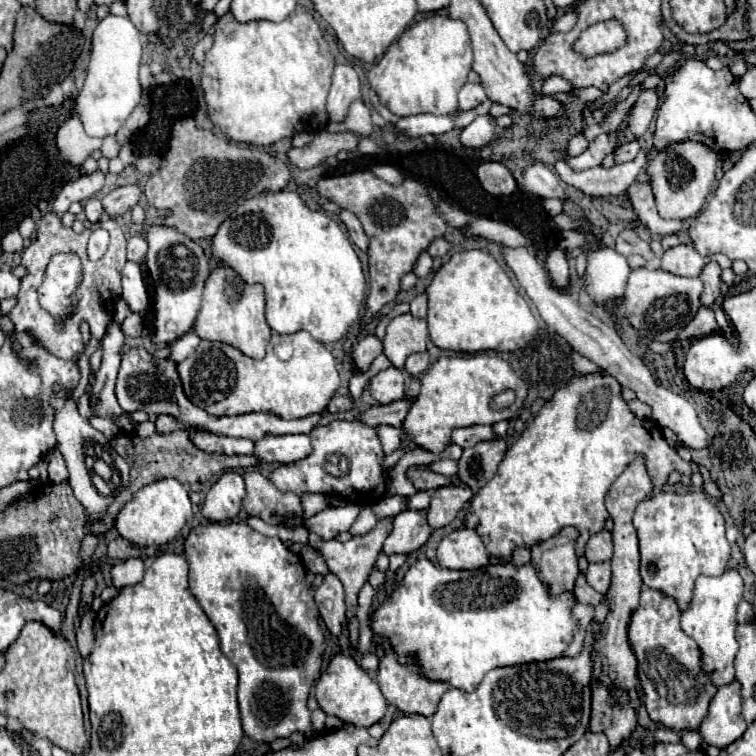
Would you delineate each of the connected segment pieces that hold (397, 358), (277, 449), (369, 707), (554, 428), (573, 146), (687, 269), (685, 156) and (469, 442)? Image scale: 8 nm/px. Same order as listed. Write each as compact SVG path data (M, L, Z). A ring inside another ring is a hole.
M413 314L397 316L387 326L383 348L395 368L403 368L405 358L413 352L423 352L427 342L427 320L415 318Z
M287 434L287 436L265 436L255 442L255 456L263 462L289 464L303 460L313 452L311 438L307 434Z
M343 654L333 656L327 670L321 672L315 684L315 698L319 702L319 708L325 714L337 716L339 720L347 724L363 726L363 728L377 724L385 716L385 710L387 710L387 700L383 698L373 676L361 670L351 656L343 656Z
M589 374L573 378L565 388L553 394L553 398L539 410L533 424L529 424L521 438L507 450L497 474L471 500L465 516L465 526L475 530L483 538L489 554L495 556L499 562L509 562L517 546L529 548L533 544L541 544L541 540L557 536L561 528L573 526L579 530L577 556L581 558L587 540L603 530L609 516L603 504L607 490L629 466L635 454L645 456L655 486L663 486L673 470L691 476L691 462L683 462L679 454L665 442L663 432L655 420L641 420L629 410L627 402L621 398L621 386L613 376Z
M575 134L571 136L569 144L567 144L567 154L569 156L579 156L581 152L587 150L587 138L583 134Z
M679 244L667 250L661 258L661 268L675 276L699 276L705 264L707 264L707 258L703 258L689 244Z
M691 140L673 144L663 152L659 152L655 158L651 158L647 174L653 186L659 214L667 220L671 218L685 220L695 216L705 204L711 184L715 182L715 164L717 164L717 154L711 148L705 148L705 144L691 142Z
M467 426L467 428L455 428L451 434L451 444L457 444L461 448L475 446L483 440L493 440L495 434L491 426Z

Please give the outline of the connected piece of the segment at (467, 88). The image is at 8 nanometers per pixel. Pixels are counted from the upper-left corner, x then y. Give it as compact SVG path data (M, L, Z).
M465 84L459 90L459 108L461 110L469 110L469 108L481 104L483 100L485 100L485 92L475 84Z

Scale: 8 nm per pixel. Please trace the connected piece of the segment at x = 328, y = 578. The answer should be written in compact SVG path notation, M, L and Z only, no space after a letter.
M331 572L323 576L323 584L315 590L315 604L331 634L341 634L345 624L345 592L341 580Z

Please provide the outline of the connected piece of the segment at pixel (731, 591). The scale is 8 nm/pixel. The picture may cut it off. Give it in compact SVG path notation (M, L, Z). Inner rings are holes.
M727 570L725 574L717 578L701 576L695 584L691 606L681 614L681 628L701 648L701 668L709 672L717 688L729 684L729 680L735 678L733 660L739 648L735 640L735 626L737 626L735 612L737 612L737 604L741 602L741 598L743 598L743 580L739 572Z

